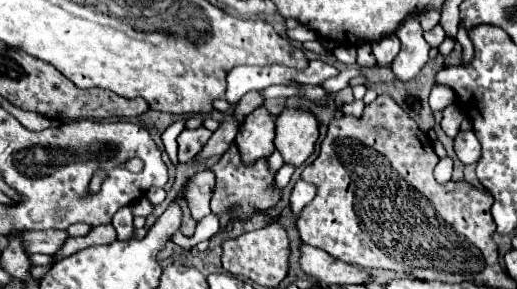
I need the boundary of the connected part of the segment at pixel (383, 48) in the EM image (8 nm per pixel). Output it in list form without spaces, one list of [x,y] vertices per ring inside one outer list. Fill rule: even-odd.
[[[389,35],[389,39],[381,39],[381,43],[373,43],[373,55],[379,65],[389,65],[399,53],[397,35]]]

